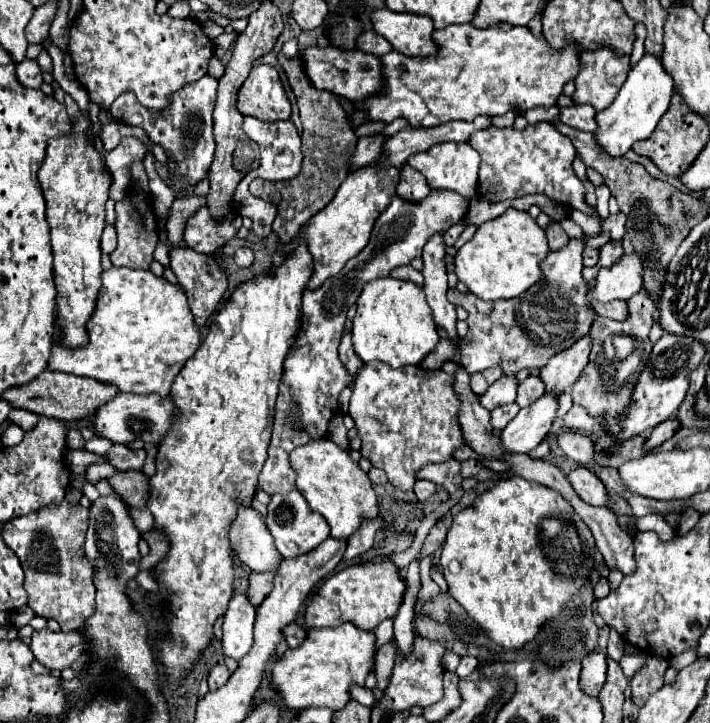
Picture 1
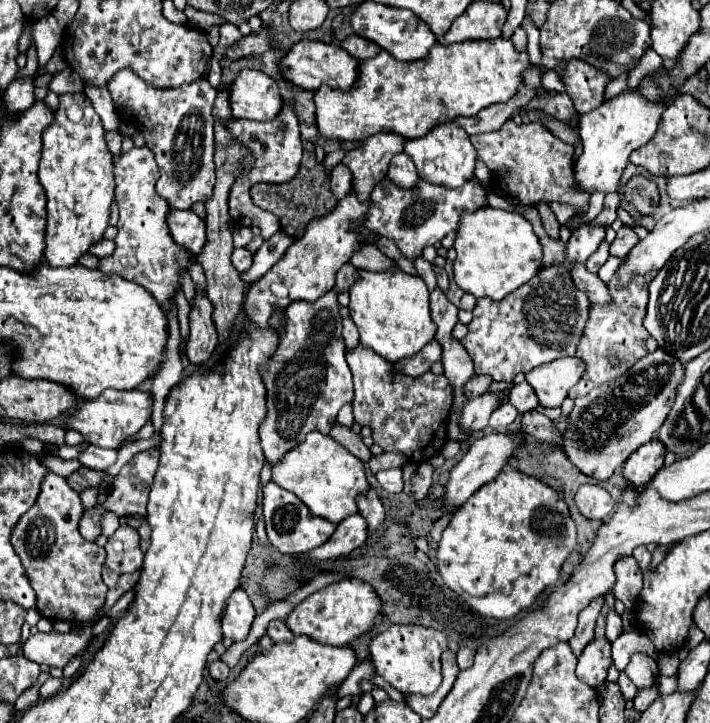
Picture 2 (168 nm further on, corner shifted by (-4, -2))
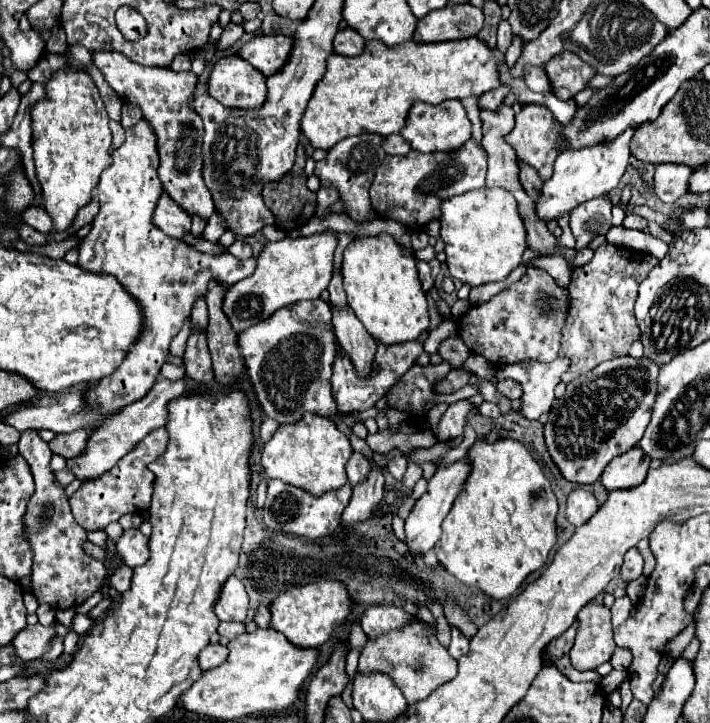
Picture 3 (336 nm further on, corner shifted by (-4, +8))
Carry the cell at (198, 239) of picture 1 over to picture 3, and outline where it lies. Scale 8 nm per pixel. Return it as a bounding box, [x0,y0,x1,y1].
[153,194,191,238]

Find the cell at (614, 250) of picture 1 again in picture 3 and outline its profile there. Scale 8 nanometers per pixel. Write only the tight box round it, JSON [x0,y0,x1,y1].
[623,212,647,230]

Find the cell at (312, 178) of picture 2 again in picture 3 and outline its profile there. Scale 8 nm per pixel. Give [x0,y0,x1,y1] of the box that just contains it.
[263,146,315,232]

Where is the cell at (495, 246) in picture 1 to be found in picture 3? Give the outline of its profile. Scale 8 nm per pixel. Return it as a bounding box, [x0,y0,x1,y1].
[439,188,527,286]

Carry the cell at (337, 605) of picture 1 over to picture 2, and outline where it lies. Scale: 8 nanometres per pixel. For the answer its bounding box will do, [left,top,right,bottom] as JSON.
[287,578,383,646]

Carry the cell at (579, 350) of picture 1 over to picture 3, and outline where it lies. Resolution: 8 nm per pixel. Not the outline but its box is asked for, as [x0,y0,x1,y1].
[497,358,567,420]

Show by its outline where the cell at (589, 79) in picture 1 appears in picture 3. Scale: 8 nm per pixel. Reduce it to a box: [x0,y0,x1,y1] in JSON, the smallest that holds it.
[543,52,595,100]

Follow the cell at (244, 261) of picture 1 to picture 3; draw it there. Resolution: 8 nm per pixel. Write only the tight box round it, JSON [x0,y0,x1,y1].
[227,238,251,260]

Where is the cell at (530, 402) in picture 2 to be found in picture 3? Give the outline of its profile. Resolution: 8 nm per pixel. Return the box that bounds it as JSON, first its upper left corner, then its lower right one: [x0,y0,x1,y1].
[495,380,519,400]

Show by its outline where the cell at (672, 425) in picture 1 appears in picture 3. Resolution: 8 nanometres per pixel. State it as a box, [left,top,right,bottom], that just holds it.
[601,446,649,492]

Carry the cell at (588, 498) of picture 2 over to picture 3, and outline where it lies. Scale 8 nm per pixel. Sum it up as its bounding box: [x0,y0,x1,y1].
[565,490,599,526]

